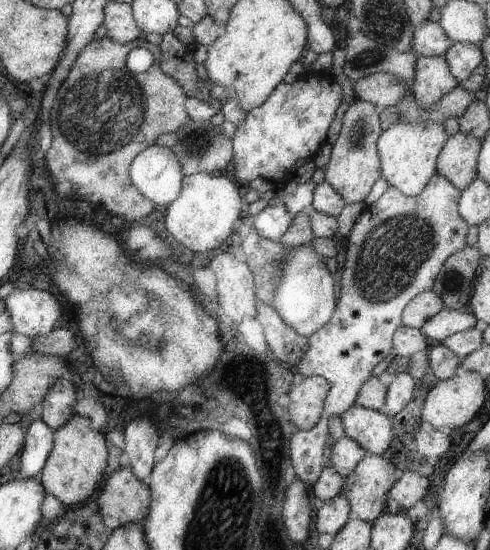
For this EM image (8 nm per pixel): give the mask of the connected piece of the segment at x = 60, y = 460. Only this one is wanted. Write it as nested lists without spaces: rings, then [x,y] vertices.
[[[72,414],[68,418],[68,424],[62,424],[58,430],[54,430],[52,452],[48,454],[38,480],[44,486],[44,492],[54,496],[64,508],[76,508],[96,496],[98,484],[104,478],[106,460],[106,438],[100,432],[92,430],[88,418]]]

